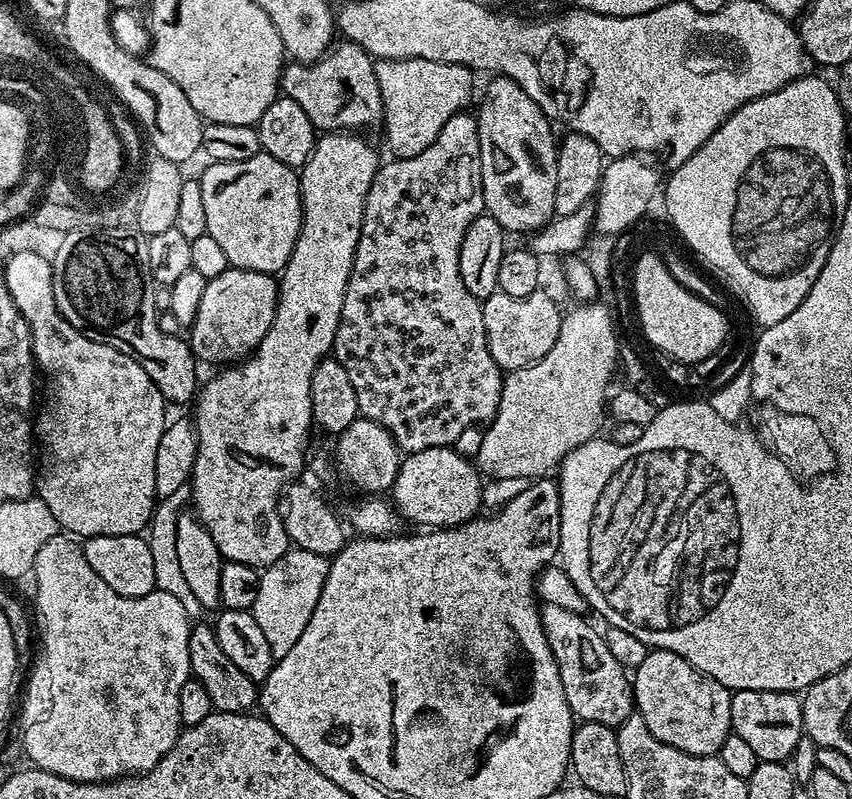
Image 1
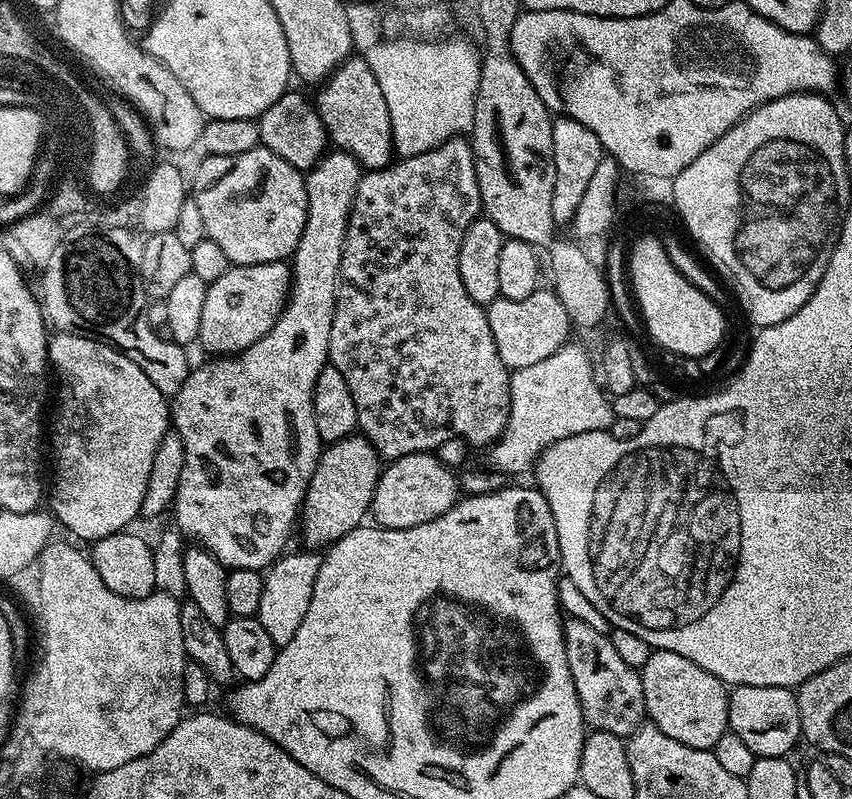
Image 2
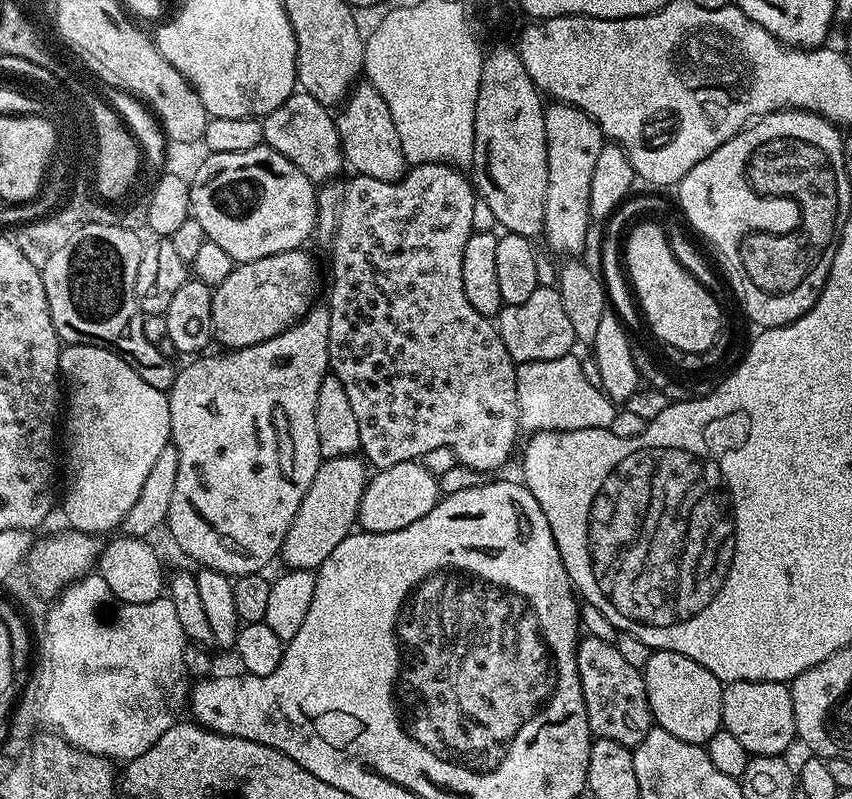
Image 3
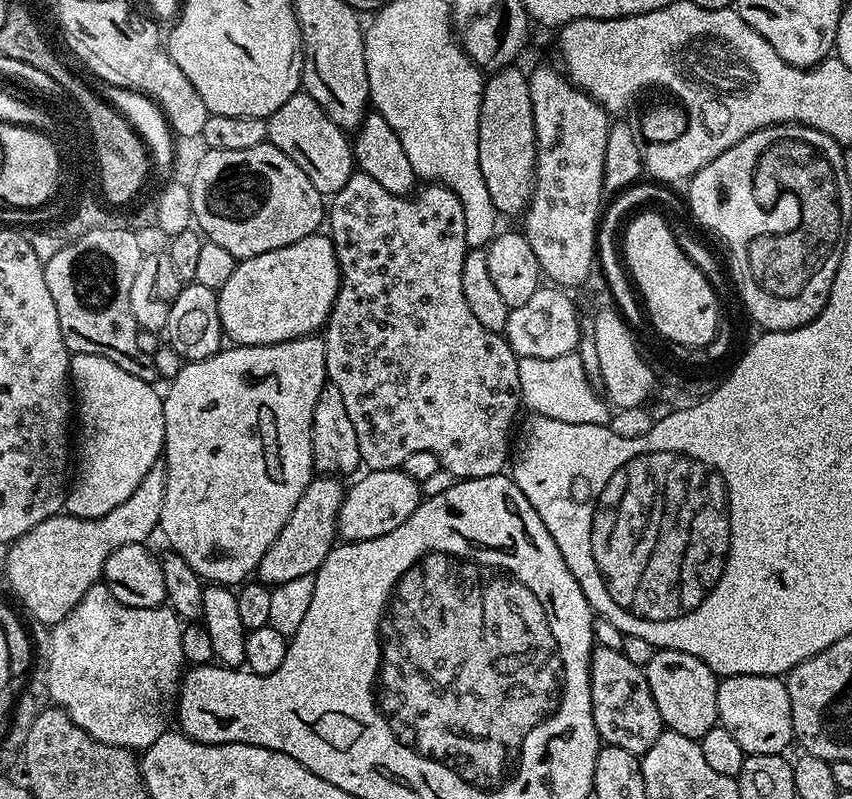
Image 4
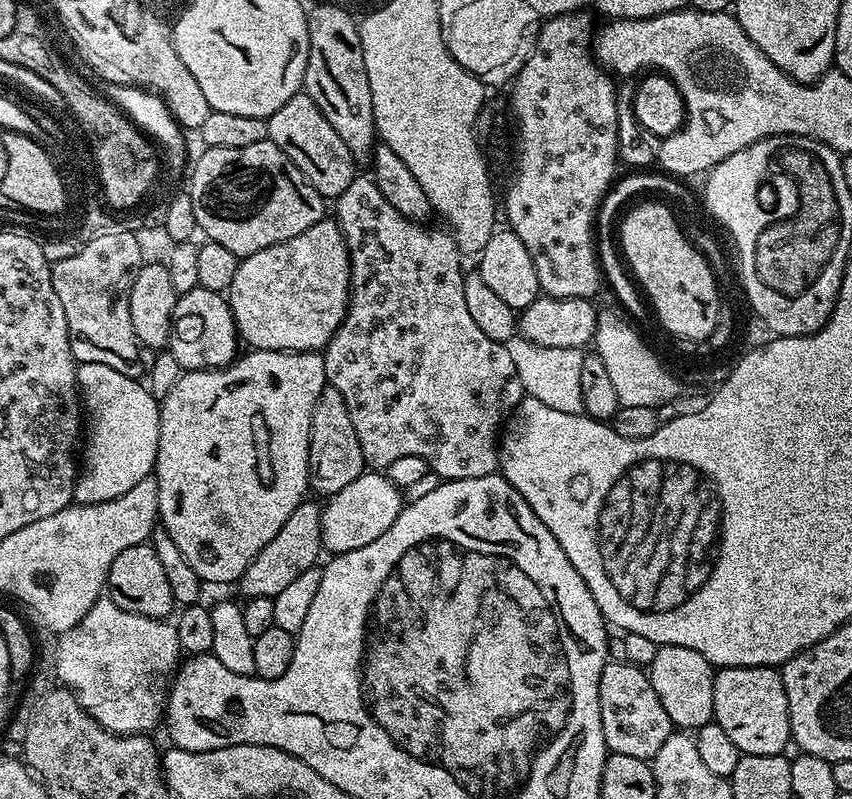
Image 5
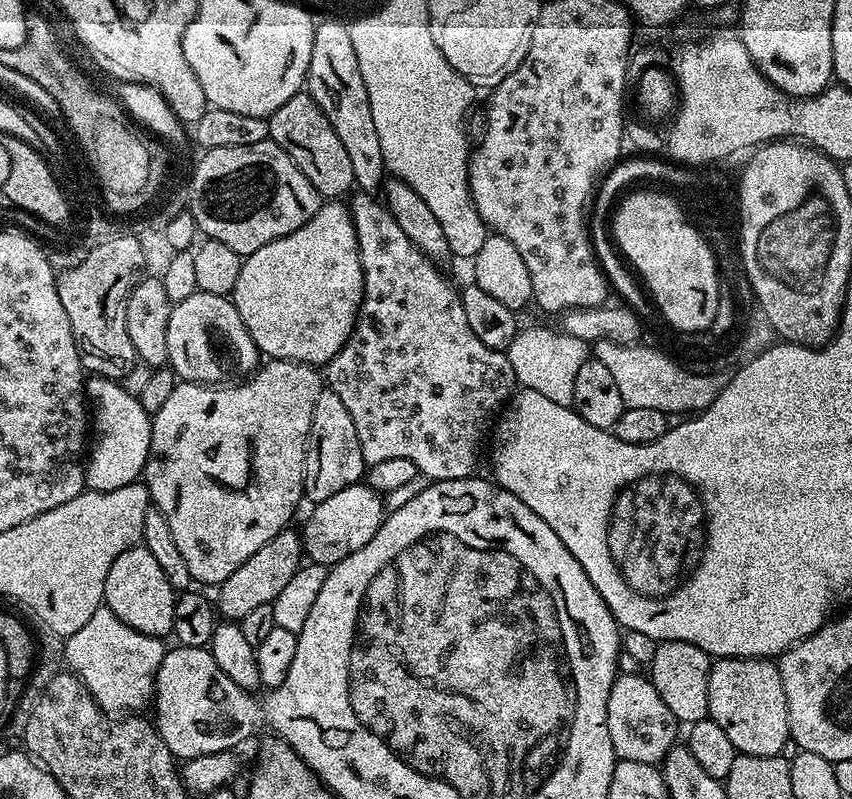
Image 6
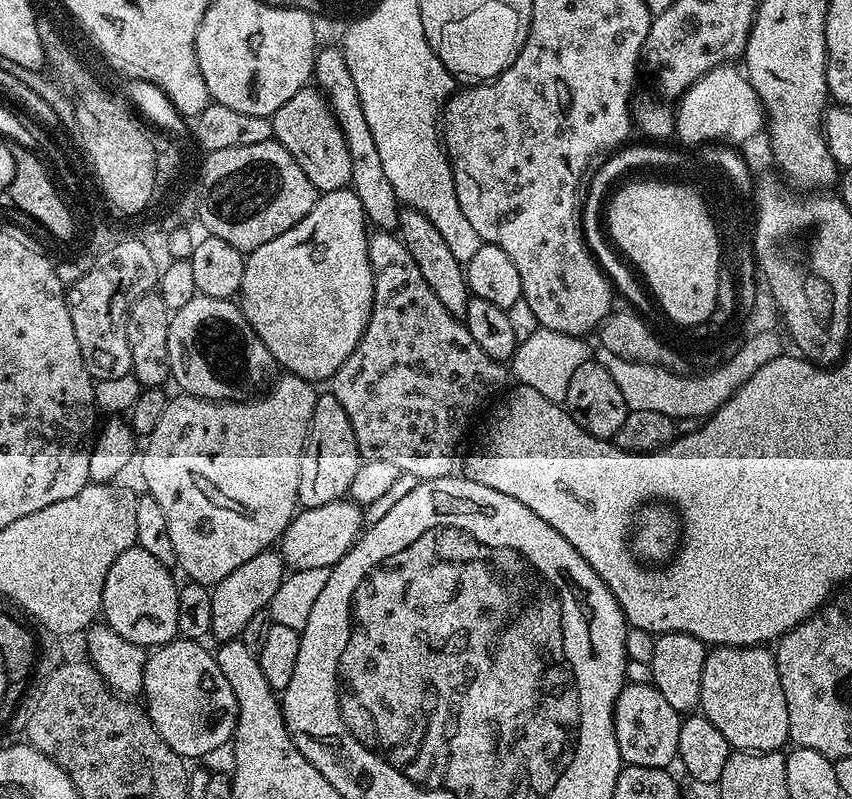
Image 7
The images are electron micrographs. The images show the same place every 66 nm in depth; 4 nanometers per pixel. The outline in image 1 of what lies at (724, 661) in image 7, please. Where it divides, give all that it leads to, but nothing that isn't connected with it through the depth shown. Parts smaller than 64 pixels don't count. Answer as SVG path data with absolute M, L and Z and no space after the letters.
M742 690L732 692L730 706L732 732L754 749L761 762L766 760L787 761L792 756L804 731L802 700L795 692L774 690Z

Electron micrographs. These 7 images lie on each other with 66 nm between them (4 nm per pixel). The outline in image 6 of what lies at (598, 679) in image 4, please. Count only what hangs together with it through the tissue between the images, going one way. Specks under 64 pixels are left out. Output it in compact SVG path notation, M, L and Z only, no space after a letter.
M634 673L617 675L612 684L606 706L606 726L610 730L610 742L617 760L654 765L659 765L668 751L677 747L676 735L682 732L674 714L670 714L666 702L662 702L662 694L654 690L651 679L647 675Z

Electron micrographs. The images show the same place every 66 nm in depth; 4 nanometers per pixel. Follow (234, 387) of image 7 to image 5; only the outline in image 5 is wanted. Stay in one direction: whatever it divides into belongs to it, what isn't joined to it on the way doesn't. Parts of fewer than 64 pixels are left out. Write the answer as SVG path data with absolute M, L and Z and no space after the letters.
M195 288L177 299L172 312L170 351L178 358L181 369L225 368L237 359L238 333L227 299L221 293Z

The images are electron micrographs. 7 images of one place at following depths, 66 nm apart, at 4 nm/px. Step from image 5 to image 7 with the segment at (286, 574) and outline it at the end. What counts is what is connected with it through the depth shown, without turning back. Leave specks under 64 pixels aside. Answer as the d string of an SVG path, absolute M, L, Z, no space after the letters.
M276 550L254 554L254 558L250 558L250 562L242 562L238 570L230 570L230 574L226 574L226 578L222 578L222 582L218 582L211 589L210 607L214 613L211 639L223 642L240 637L242 630L246 630L246 622L250 622L254 614L267 609L285 575L284 559Z

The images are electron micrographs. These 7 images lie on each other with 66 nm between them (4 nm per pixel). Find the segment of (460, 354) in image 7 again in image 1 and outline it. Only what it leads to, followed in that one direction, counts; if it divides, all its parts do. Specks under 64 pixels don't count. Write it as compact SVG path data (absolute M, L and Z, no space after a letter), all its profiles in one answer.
M468 110L457 112L454 118L450 118L450 122L446 122L446 126L442 126L438 138L434 138L434 142L426 146L422 154L392 158L389 161L389 164L388 161L381 163L380 169L374 174L374 182L370 182L370 190L366 194L362 228L358 234L358 246L354 250L354 262L342 302L338 334L332 343L331 355L338 362L342 362L346 375L350 377L350 383L354 386L354 395L358 397L360 416L381 424L392 435L401 453L407 454L418 450L455 445L456 439L467 427L484 426L492 421L500 405L505 373L498 366L498 362L494 362L490 354L490 346L486 342L483 303L476 300L474 294L470 294L470 290L466 290L466 282L462 282L462 270L458 270L458 254L462 250L462 238L466 238L466 230L470 230L470 222L474 222L474 218L485 215L475 115Z

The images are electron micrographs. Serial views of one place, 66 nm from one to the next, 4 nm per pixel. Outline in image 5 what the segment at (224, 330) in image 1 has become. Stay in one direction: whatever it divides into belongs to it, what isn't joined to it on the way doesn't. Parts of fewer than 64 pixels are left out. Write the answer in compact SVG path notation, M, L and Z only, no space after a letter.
M325 218L286 242L240 260L226 299L239 339L262 352L320 352L348 313L352 271L340 225Z

